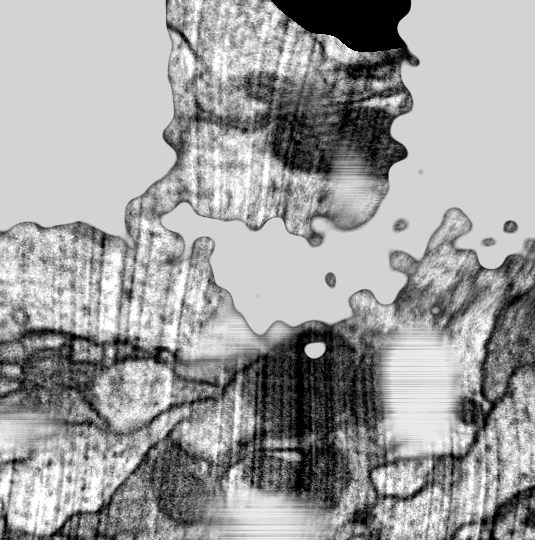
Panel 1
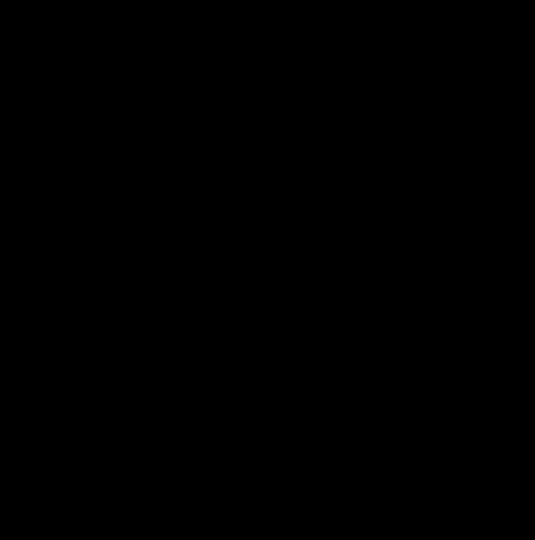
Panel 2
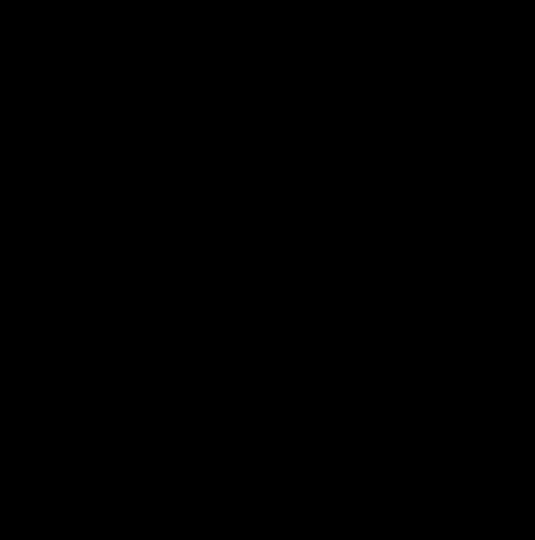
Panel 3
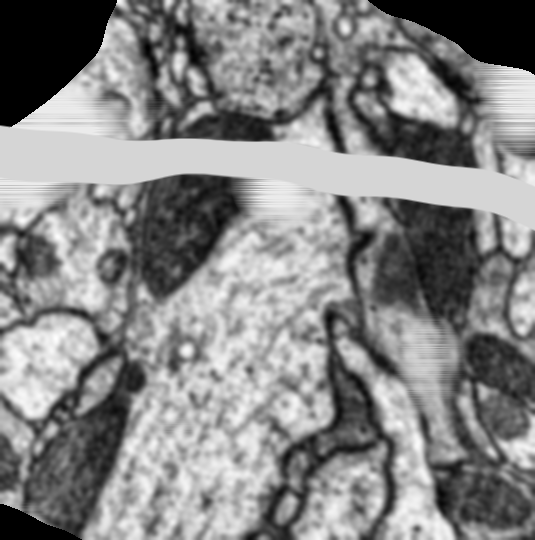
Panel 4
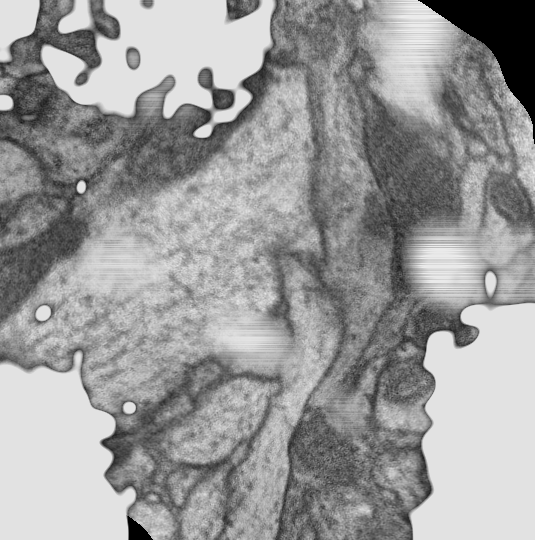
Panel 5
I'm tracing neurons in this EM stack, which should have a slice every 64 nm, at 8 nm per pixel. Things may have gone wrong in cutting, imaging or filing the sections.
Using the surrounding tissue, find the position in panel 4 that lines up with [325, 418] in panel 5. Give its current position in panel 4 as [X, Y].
[463, 467]

